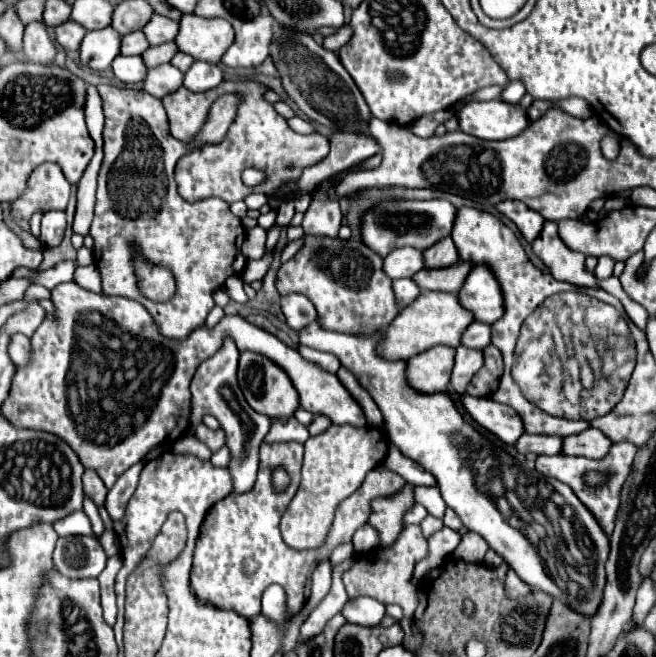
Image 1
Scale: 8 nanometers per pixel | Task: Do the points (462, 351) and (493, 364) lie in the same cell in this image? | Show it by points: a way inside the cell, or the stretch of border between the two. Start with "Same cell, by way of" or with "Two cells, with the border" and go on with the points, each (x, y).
Two cells, with the border (466, 393), (466, 389), (469, 385), (469, 382), (471, 382), (471, 380), (475, 377), (475, 374), (478, 373), (478, 371), (483, 367), (483, 349)

